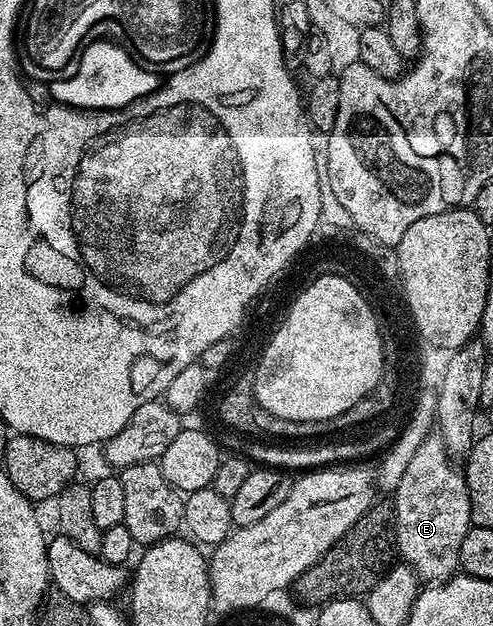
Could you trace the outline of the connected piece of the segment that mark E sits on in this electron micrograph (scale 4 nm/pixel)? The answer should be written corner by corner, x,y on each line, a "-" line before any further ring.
428,436
415,449
392,499
397,517
396,553
402,563
413,567
418,579
425,584
443,582
458,573
461,564
459,548
463,548
463,536
467,536
471,525
471,500
465,476
458,467
456,470
453,466
456,465
454,459
449,457
445,439
440,436

